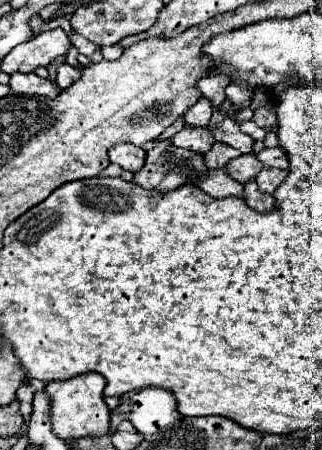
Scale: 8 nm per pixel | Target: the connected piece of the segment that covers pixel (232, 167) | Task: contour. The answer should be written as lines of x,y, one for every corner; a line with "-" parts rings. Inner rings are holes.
241,155
237,159
231,159
225,169
239,183
249,183
257,177
257,173
263,169
263,165
257,161
255,155

